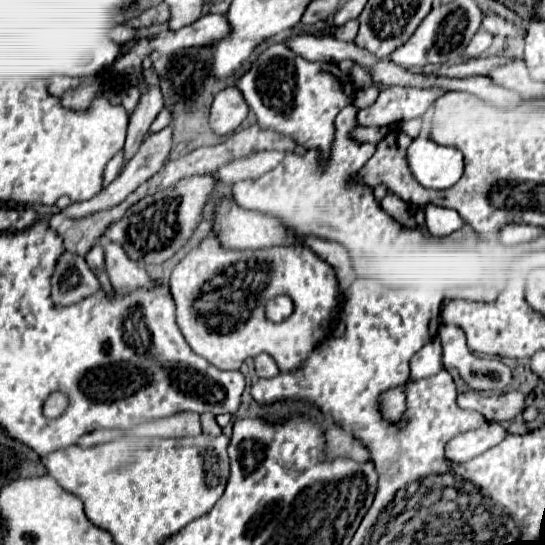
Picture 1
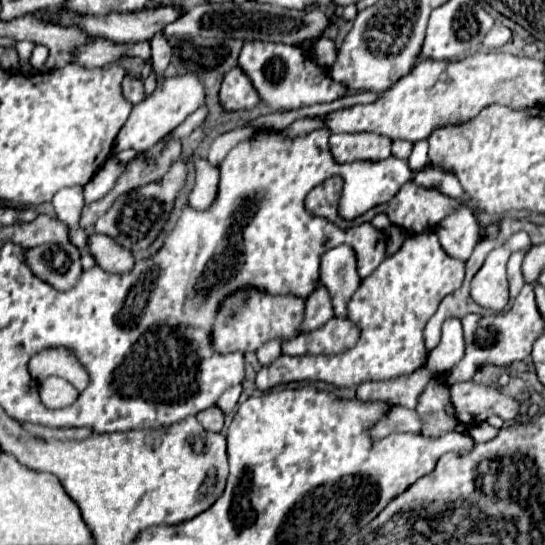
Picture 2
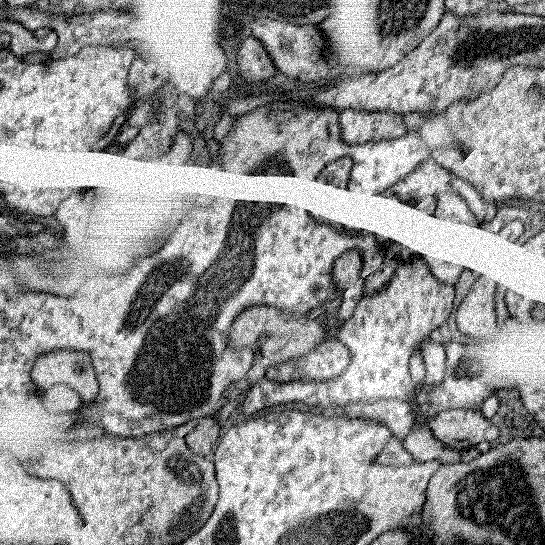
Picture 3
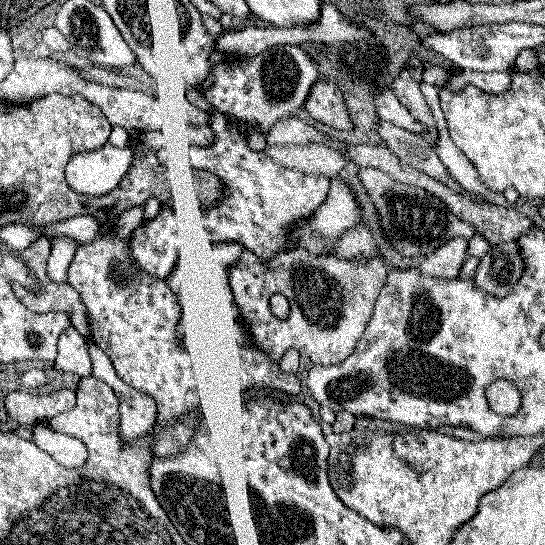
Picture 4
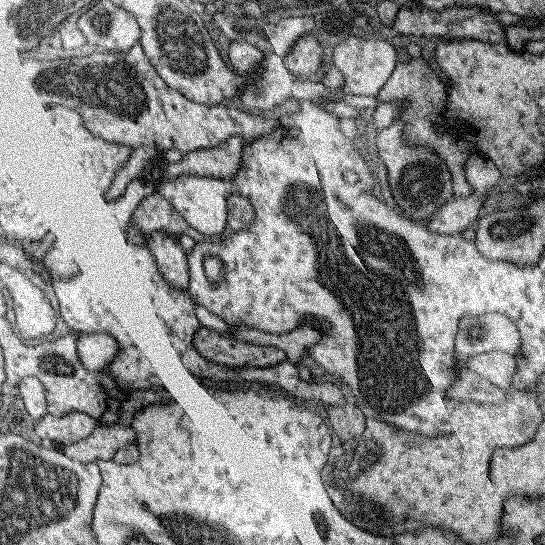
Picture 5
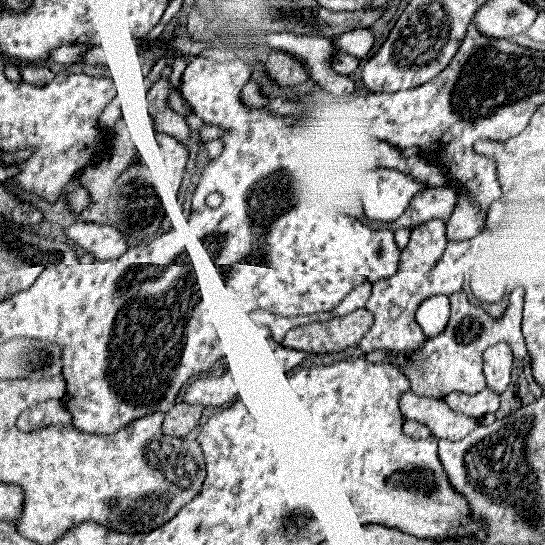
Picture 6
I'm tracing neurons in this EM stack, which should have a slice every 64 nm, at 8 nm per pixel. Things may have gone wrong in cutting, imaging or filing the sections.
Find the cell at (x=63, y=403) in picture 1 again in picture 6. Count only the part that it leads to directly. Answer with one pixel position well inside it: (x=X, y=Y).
(x=66, y=478)

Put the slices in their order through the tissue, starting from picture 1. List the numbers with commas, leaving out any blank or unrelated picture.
1, 4, 2, 3, 5, 6

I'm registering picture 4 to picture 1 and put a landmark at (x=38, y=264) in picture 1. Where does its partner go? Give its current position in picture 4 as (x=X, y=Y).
(x=531, y=259)

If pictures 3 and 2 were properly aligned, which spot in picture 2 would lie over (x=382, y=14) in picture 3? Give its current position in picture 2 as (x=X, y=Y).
(x=368, y=42)

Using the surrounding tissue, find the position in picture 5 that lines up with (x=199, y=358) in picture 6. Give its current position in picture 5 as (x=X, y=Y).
(x=337, y=358)

